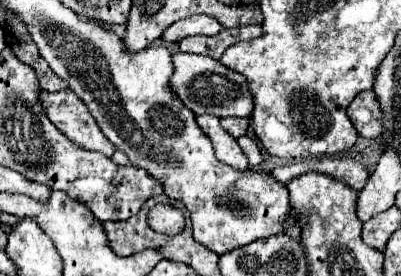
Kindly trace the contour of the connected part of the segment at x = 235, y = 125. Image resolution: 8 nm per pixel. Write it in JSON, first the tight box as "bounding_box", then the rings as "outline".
{"bounding_box":[220,118,250,138],"outline":[[[220,118],[220,124],[234,138],[244,136],[248,132],[248,128],[250,128],[250,120],[248,118]]]}

